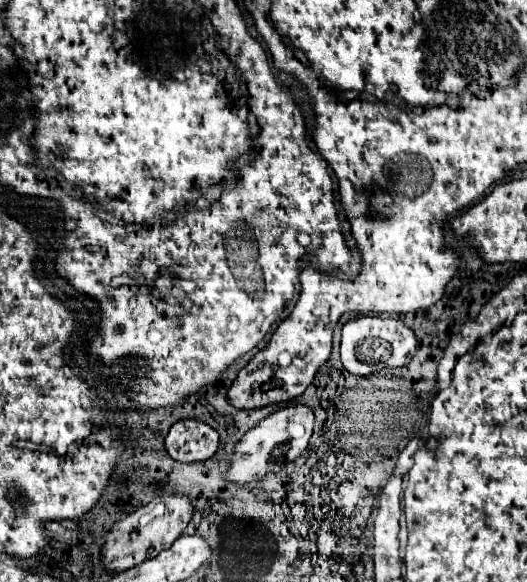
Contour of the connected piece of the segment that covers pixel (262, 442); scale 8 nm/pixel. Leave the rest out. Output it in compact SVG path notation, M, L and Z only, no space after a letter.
M292 405L292 407L284 407L276 413L272 413L270 417L266 417L264 421L260 421L254 429L250 429L234 447L234 453L230 457L232 465L226 471L226 481L242 487L246 483L252 481L262 481L264 475L268 473L270 467L270 455L272 451L280 445L280 443L288 443L288 461L294 461L308 445L308 439L312 435L312 425L314 425L314 413L306 407L306 405Z

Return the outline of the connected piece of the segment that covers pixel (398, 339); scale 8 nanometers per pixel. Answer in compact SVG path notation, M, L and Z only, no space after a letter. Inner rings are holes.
M358 317L342 327L340 359L348 373L352 375L372 375L378 367L402 367L411 361L416 351L414 332L400 319L382 317Z

